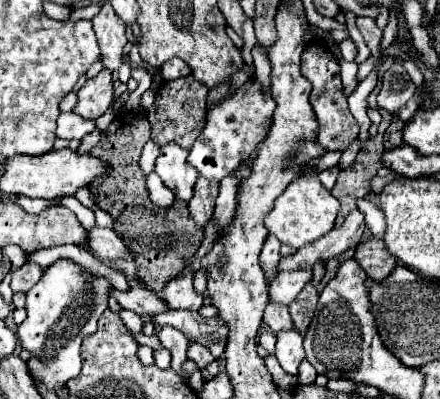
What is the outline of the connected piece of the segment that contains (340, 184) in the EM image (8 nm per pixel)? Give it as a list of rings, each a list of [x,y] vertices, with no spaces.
[[[379,109],[379,112],[382,116],[382,121],[378,125],[376,137],[370,137],[370,139],[364,141],[364,147],[358,153],[354,165],[344,169],[344,171],[340,171],[338,181],[336,181],[334,189],[332,189],[332,195],[340,201],[341,205],[334,227],[340,227],[348,213],[354,210],[356,199],[362,199],[364,195],[368,195],[370,179],[382,167],[382,161],[380,161],[382,151],[384,151],[382,135],[388,129],[388,125],[392,123],[392,115],[388,115],[388,112],[381,109]]]

